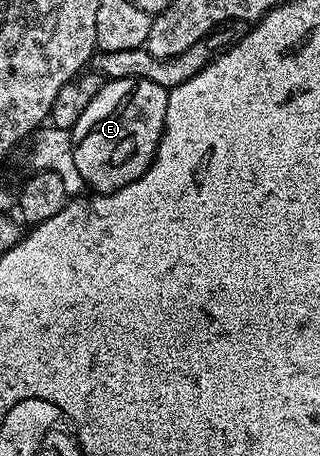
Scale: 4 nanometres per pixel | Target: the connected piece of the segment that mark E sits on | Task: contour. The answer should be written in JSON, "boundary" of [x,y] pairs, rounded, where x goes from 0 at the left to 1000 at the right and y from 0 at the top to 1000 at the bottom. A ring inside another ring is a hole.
{"boundary":[[[344,173],[319,180],[284,230],[228,276],[234,371],[281,421],[331,428],[409,406],[478,357],[516,281],[531,193],[456,173]]]}

